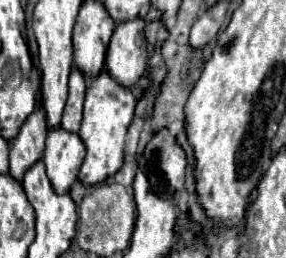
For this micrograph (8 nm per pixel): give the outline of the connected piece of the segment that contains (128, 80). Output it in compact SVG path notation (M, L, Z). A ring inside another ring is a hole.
M145 17L119 23L113 31L107 47L105 67L107 71L129 89L135 89L135 81L147 69L147 39L145 39Z

